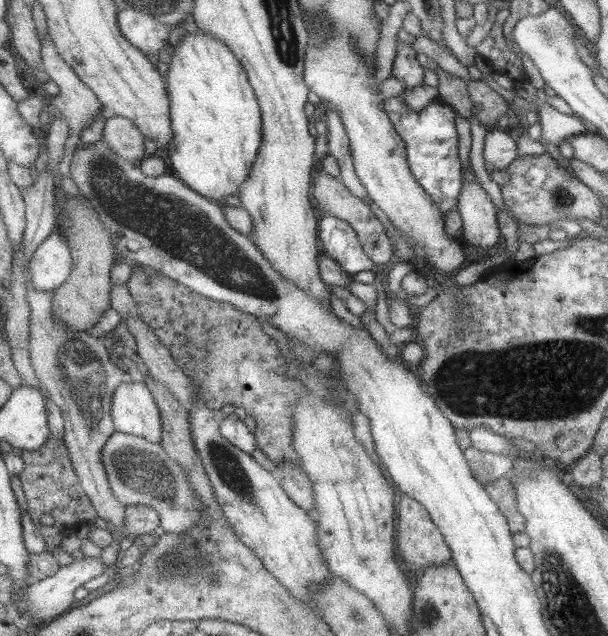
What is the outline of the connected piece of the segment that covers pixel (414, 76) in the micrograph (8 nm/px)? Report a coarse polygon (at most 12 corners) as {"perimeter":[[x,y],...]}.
{"perimeter":[[398,40],[391,75],[404,89],[422,86],[411,44]]}

